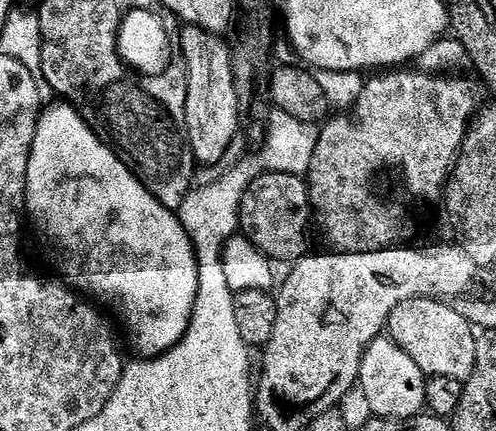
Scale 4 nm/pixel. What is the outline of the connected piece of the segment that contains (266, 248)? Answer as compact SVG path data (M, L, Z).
M264 172L261 177L252 180L240 201L239 229L242 236L246 237L255 248L267 257L279 261L282 258L286 263L294 263L304 256L303 240L307 237L307 195L309 189L303 185L298 176L283 172Z

